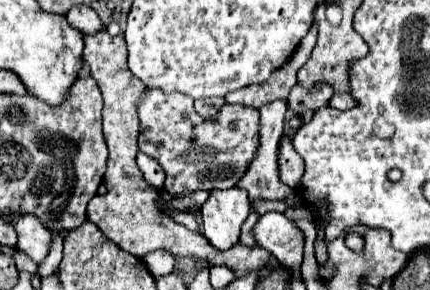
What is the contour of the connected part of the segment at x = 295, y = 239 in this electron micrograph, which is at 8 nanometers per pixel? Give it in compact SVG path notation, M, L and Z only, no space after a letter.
M270 211L258 219L252 233L258 247L270 251L280 263L300 271L304 233L296 229L290 219L286 219L282 213Z

